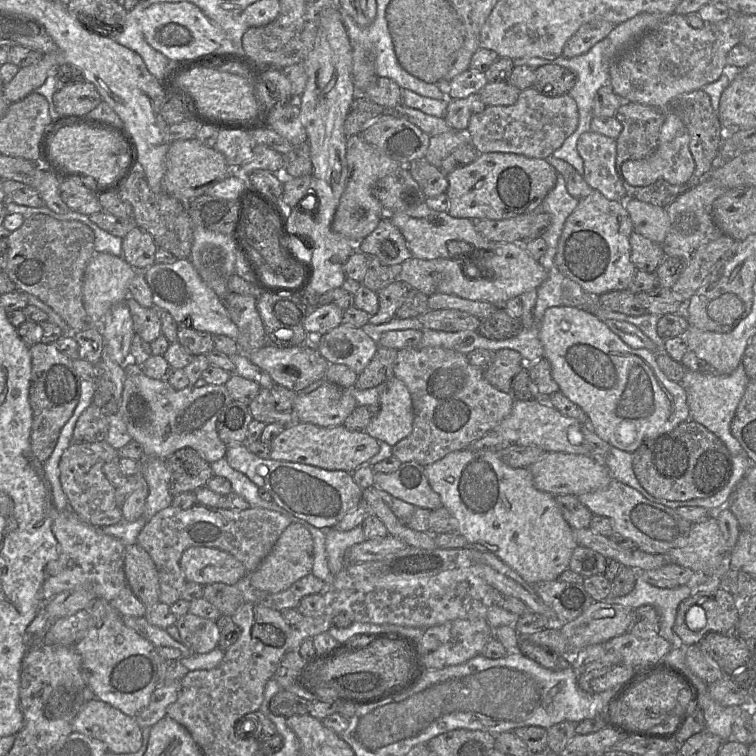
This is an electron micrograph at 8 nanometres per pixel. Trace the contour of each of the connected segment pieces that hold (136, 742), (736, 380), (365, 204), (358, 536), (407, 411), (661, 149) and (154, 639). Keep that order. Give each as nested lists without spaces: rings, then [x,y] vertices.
[[[94,698],[87,701],[72,722],[73,732],[79,732],[105,744],[108,752],[131,754],[142,746],[142,728],[135,717],[130,717],[112,705]]]
[[[740,363],[733,372],[727,375],[720,375],[713,371],[702,373],[685,369],[681,381],[686,392],[689,419],[703,425],[715,434],[732,455],[744,452],[738,440],[731,433],[731,422],[749,380],[743,365]]]
[[[360,134],[347,137],[346,162],[347,183],[336,208],[331,229],[353,242],[360,242],[376,228],[380,219],[386,214],[381,203],[372,194],[373,185],[401,164],[369,145]]]
[[[361,525],[348,531],[340,531],[335,528],[325,530],[325,549],[332,576],[335,576],[347,565],[345,560],[347,549],[364,540],[366,538]]]
[[[395,376],[391,377],[382,384],[378,405],[379,411],[365,432],[393,447],[413,430],[413,406],[406,385]]]
[[[667,113],[660,129],[656,149],[644,159],[626,161],[621,171],[625,180],[632,186],[648,186],[659,179],[666,180],[672,185],[682,185],[691,178],[694,166],[686,127],[677,115]]]
[[[122,616],[123,623],[151,642],[165,660],[181,660],[193,654],[164,629],[151,625],[145,617]]]

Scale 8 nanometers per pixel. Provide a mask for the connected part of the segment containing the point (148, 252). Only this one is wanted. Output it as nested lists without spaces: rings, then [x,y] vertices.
[[[134,227],[122,238],[122,258],[139,272],[154,264],[156,249],[151,235],[138,227]]]

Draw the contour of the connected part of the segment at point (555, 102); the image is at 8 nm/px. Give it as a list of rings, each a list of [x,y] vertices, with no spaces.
[[[532,86],[521,91],[512,105],[486,106],[482,112],[473,115],[466,132],[478,154],[502,152],[546,159],[561,147],[577,124],[578,108],[574,99],[568,94],[548,97]]]

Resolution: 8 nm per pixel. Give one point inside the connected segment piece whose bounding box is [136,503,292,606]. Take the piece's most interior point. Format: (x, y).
(249, 535)

